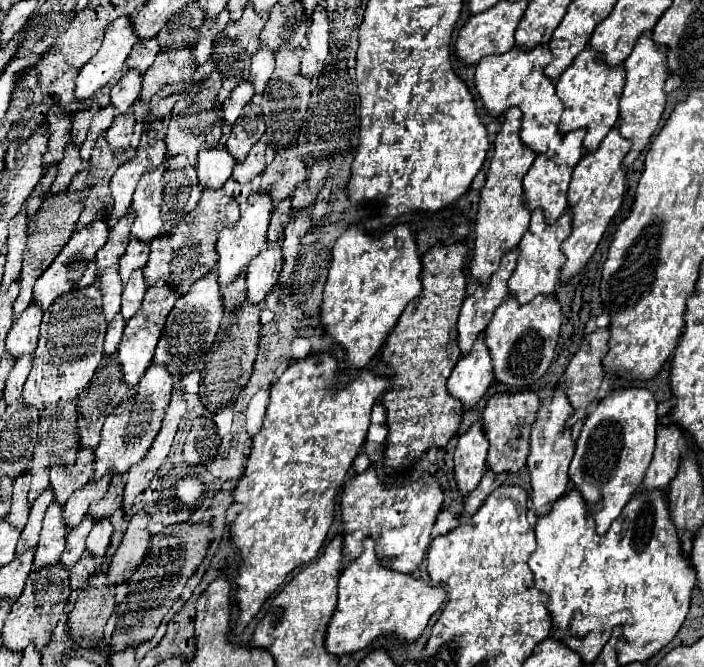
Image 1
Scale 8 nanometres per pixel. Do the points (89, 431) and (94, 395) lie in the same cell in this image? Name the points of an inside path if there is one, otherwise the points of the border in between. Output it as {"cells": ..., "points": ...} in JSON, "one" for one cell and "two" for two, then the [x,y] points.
{"cells":"one","points":[[95,414]]}

